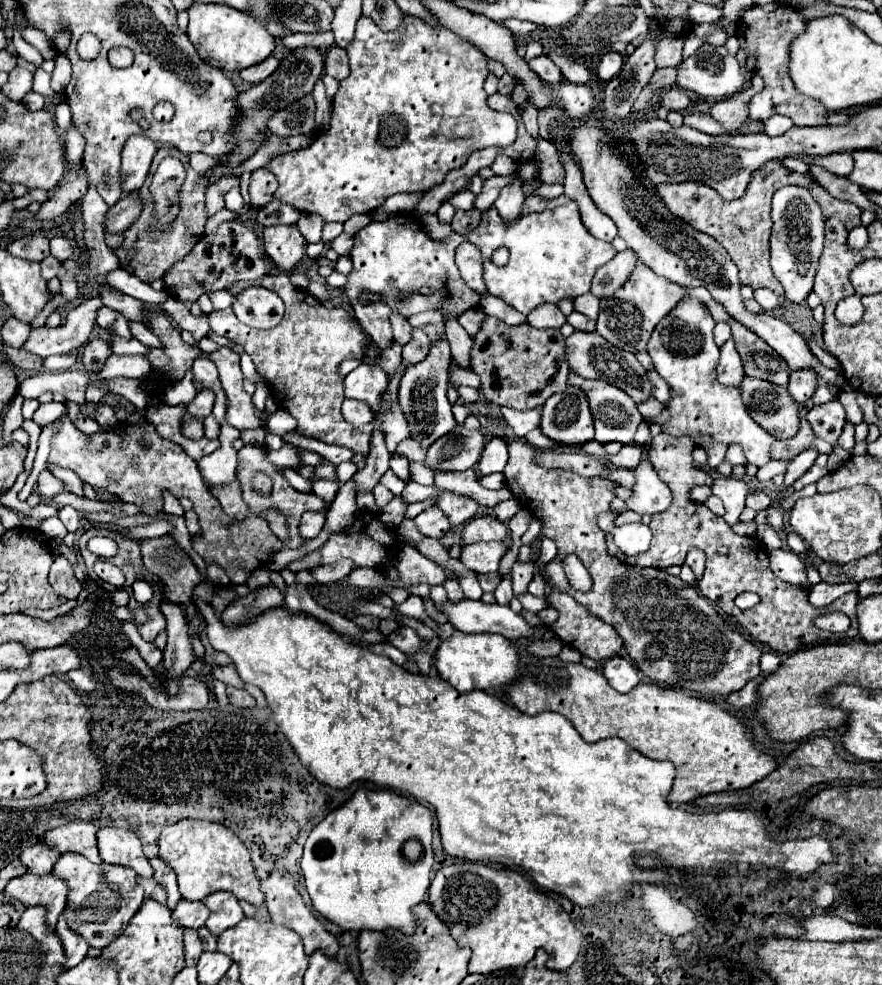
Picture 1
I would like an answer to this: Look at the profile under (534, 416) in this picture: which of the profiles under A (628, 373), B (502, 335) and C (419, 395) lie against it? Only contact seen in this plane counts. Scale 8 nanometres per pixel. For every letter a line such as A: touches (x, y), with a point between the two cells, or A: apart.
A: apart
B: touches (524, 409)
C: apart

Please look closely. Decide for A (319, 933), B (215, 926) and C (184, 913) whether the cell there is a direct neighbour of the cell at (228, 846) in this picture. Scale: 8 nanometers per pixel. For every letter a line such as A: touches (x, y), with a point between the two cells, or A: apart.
A: touches (262, 891)
B: touches (223, 890)
C: touches (191, 900)

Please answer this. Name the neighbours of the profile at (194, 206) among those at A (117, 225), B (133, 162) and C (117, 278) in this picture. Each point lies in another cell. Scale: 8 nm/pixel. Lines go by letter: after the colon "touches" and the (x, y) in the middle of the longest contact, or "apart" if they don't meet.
A: touches (140, 213)
B: touches (149, 169)
C: touches (134, 275)

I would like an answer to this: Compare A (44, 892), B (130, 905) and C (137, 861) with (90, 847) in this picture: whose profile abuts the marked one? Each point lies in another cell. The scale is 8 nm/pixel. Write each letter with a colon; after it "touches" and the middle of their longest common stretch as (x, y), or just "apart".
A: apart
B: touches (82, 855)
C: touches (97, 845)

